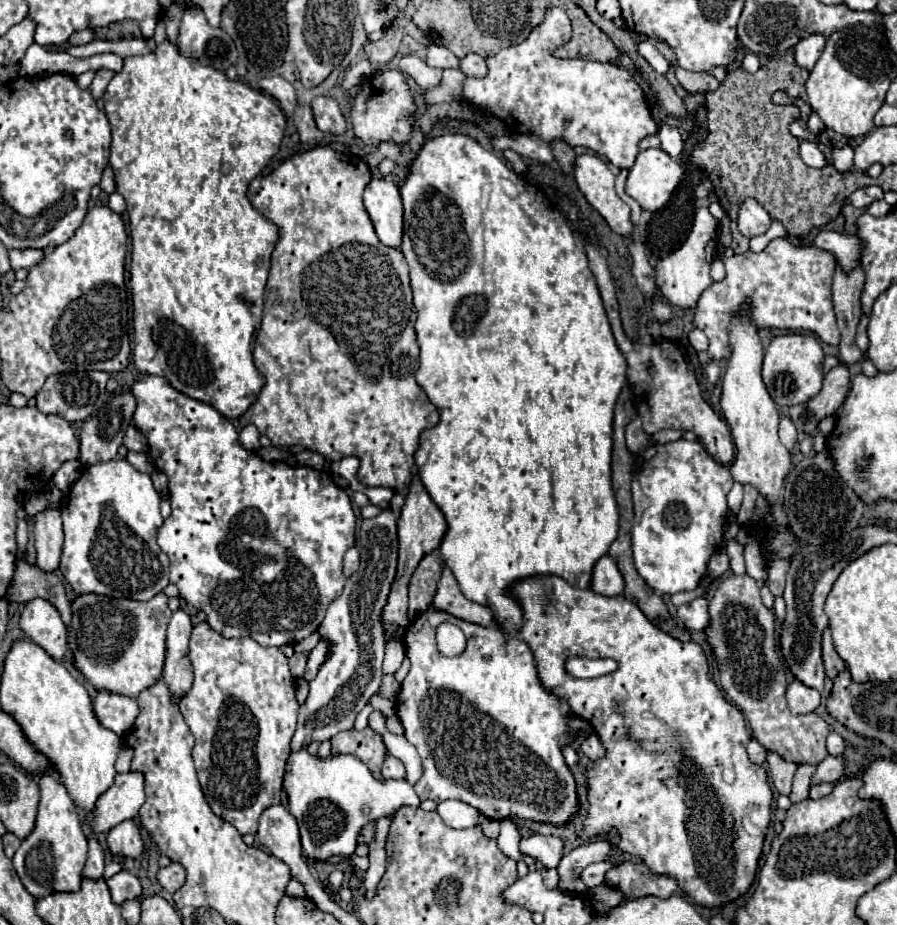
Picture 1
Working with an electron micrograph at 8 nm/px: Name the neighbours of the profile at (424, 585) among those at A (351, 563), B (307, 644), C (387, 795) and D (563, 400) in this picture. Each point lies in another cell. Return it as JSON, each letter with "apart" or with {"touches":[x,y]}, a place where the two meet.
{"A":"apart","B":"apart","C":"apart","D":{"touches":[441,558]}}

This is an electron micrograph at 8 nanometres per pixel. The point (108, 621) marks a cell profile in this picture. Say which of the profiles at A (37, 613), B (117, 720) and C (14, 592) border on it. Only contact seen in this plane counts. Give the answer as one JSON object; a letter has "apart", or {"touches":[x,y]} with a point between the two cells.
{"A":{"touches":[66,641]},"B":{"touches":[116,693]},"C":{"touches":[71,616]}}

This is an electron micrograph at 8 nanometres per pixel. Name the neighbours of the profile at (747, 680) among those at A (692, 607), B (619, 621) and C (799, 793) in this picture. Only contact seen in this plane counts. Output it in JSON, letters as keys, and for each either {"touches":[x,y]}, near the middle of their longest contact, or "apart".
{"A":{"touches":[708,614]},"B":{"touches":[736,706]},"C":{"touches":[808,763]}}

